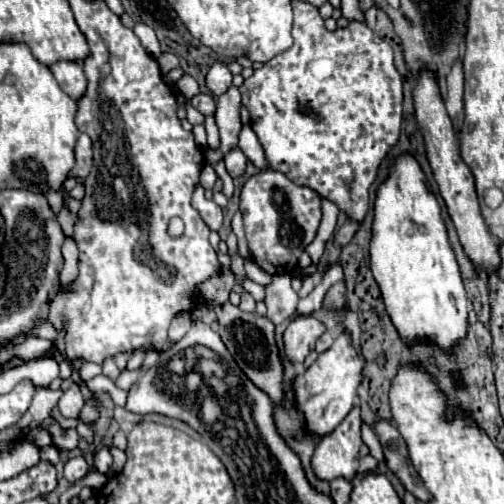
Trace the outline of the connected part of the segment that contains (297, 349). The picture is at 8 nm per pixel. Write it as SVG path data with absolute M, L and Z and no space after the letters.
M295 317L283 333L285 357L291 363L303 363L309 351L315 349L315 341L325 333L325 325L315 317Z

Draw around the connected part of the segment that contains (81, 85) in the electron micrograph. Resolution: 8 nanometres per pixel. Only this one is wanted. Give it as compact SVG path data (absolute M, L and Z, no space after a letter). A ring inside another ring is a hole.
M59 61L51 65L51 73L57 79L59 87L73 99L79 101L87 89L87 77L79 63L73 61Z

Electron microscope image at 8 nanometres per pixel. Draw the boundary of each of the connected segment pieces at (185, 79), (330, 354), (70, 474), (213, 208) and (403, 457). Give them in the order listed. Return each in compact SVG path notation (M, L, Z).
M183 75L183 77L177 81L177 87L179 87L179 91L181 91L187 99L193 99L193 95L199 93L199 85L197 85L197 81L195 81L191 75Z
M341 331L335 339L333 347L319 353L317 361L293 381L293 393L295 393L295 407L303 413L305 429L313 437L325 437L343 421L343 417L351 411L353 401L357 397L357 387L363 379L363 367L365 359L357 355L357 347L351 345L351 335L347 331Z
M73 457L65 463L65 479L69 483L79 481L87 471L89 471L89 467L87 467L87 461L83 457Z
M197 185L195 191L193 191L193 207L199 211L201 219L213 229L213 231L219 231L221 225L223 225L223 215L221 215L221 207L215 205L213 201L205 199L203 195L203 187Z
M377 419L373 423L373 431L375 431L375 435L377 435L377 439L383 447L385 465L389 467L389 471L403 483L403 487L409 493L413 493L421 501L429 501L429 491L421 483L421 479L419 479L417 471L413 469L413 465L409 463L407 445L405 445L401 433L397 431L397 427L391 425L391 421Z

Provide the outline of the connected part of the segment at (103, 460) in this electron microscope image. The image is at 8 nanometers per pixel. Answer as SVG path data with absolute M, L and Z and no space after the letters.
M103 447L103 449L99 449L97 453L95 453L95 469L99 471L99 473L107 473L109 471L109 467L111 467L111 453L109 453L109 449L107 447Z

